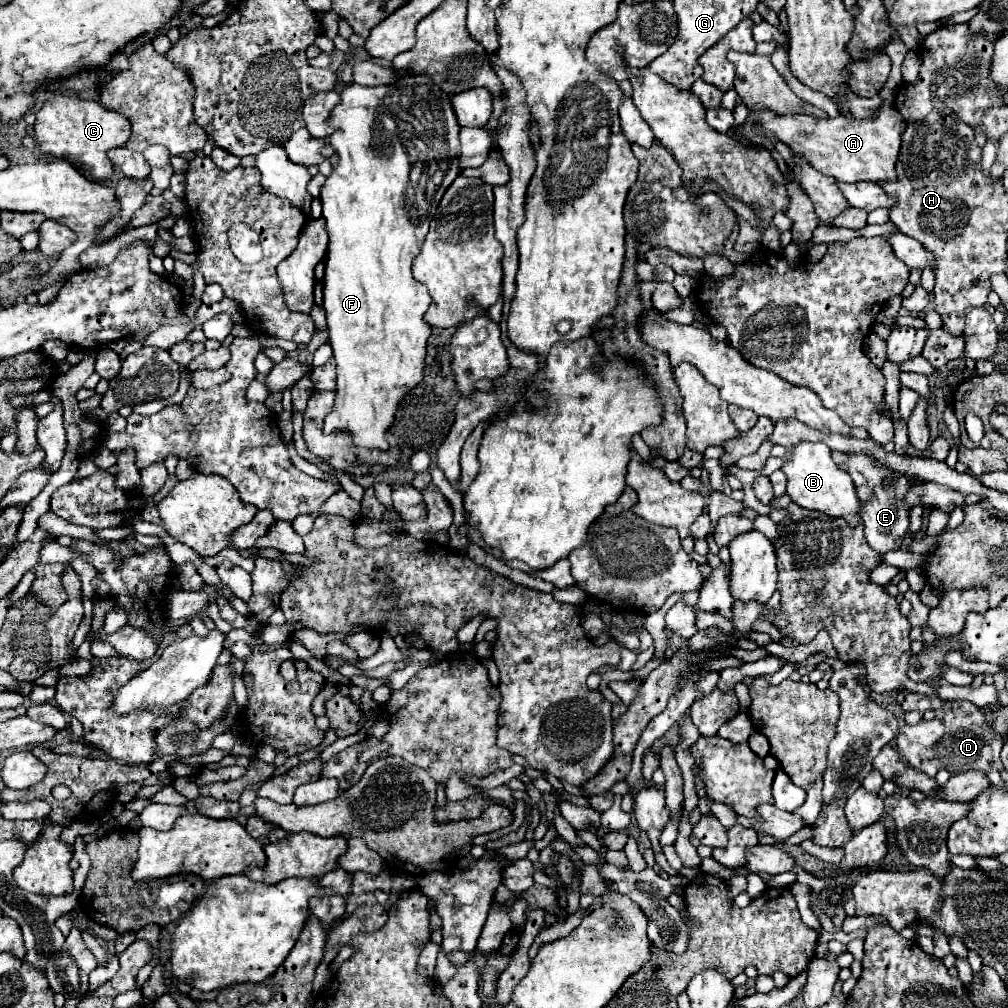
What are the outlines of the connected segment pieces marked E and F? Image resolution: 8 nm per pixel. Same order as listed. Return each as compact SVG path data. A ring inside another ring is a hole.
M848 454L848 458L840 464L844 472L848 472L854 480L858 500L862 504L860 516L864 526L864 536L868 544L884 554L890 550L898 550L902 546L904 536L910 530L910 508L904 504L904 492L908 492L908 478L902 472L896 472L884 464L880 464L878 458L868 454Z
M404 76L398 78L396 82L388 84L388 86L358 86L358 84L350 84L344 88L344 92L340 94L342 102L332 110L330 116L330 124L334 128L338 128L332 136L330 136L330 146L338 152L340 162L338 166L332 170L332 174L326 178L326 184L322 186L320 198L322 198L322 208L324 208L324 218L326 218L326 230L330 236L328 242L328 258L324 258L326 264L326 276L324 276L324 308L326 308L326 318L328 318L328 332L330 332L330 346L334 350L334 360L336 360L336 370L338 370L338 386L336 386L336 400L334 400L334 408L332 412L326 416L324 420L324 434L332 434L332 432L348 432L352 434L352 442L354 446L360 448L376 448L376 450L388 450L388 442L386 442L386 430L392 426L394 422L394 414L396 408L400 404L400 400L404 398L404 394L412 388L416 388L422 380L424 380L424 358L426 358L426 342L430 338L430 324L424 320L424 312L430 308L432 298L428 296L428 290L414 280L412 276L412 262L414 258L420 254L420 246L424 242L424 236L428 234L428 226L430 220L436 214L436 208L446 192L446 188L454 182L454 178L458 176L460 168L458 168L458 160L456 160L456 150L458 150L458 132L460 126L456 122L452 104L450 104L450 96L444 94L428 76Z

